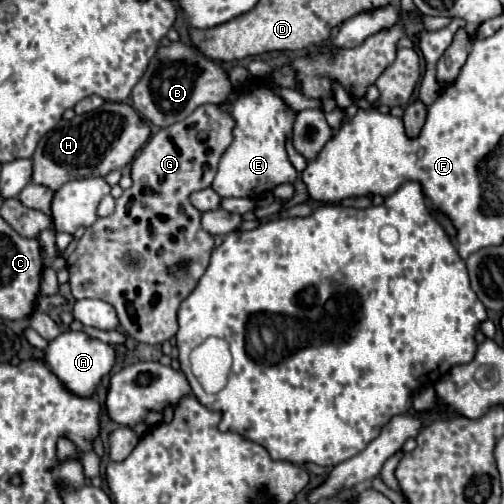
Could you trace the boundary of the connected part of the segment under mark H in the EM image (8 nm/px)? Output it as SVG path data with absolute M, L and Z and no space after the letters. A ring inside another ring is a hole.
M105 102L97 112L75 116L69 122L61 120L49 134L45 134L45 138L41 138L33 154L33 182L59 190L69 180L105 176L115 168L127 166L147 142L149 134L149 126L125 102Z

